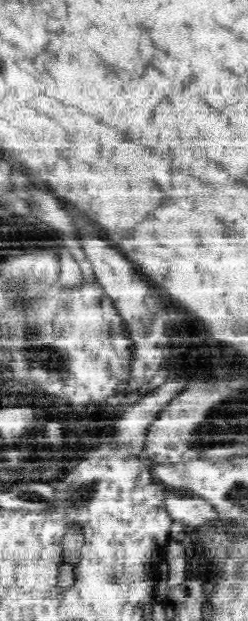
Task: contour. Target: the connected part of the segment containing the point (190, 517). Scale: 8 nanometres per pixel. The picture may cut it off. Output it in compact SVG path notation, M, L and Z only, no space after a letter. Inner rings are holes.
M167 492L161 509L166 511L173 521L181 522L187 527L199 527L199 524L217 520L213 509L199 496L183 496L183 494Z

